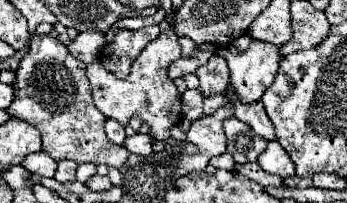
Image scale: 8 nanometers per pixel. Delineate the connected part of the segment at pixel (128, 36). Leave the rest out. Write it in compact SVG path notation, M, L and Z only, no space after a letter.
M158 25L152 27L144 27L138 31L130 31L130 29L120 29L116 33L116 63L112 65L110 57L114 57L114 53L108 53L106 59L106 69L116 73L118 79L124 79L130 73L130 65L132 61L142 53L142 49L156 39L160 33Z

